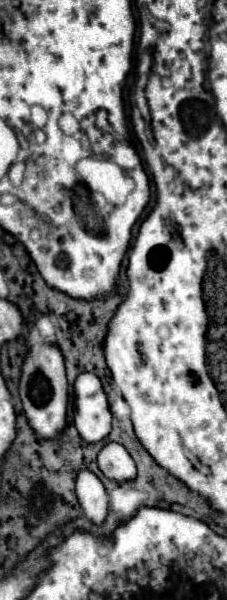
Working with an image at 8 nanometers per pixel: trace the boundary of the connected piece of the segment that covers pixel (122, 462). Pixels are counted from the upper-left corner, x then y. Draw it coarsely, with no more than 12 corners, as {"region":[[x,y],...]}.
{"region":[[107,443],[97,463],[111,481],[137,477],[133,457],[119,443]]}

